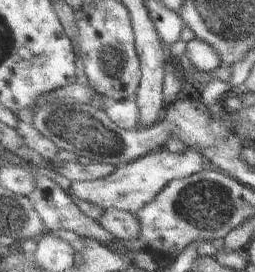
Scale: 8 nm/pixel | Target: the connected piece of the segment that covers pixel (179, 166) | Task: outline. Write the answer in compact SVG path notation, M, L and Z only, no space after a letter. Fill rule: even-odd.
M167 148L151 152L136 162L119 166L113 174L91 181L72 182L65 190L72 199L91 202L104 210L115 208L135 213L157 199L170 181L183 179L210 167L204 155L193 148L185 148L182 155L173 155Z

